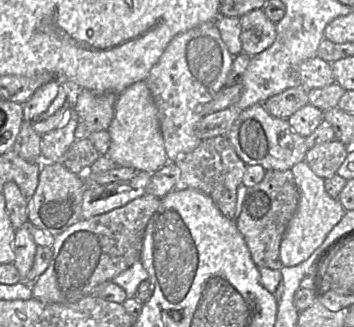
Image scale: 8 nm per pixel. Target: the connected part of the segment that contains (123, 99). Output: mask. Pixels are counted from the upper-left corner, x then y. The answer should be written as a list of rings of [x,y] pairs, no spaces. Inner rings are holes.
[[[144,81],[133,83],[117,97],[114,117],[107,132],[110,135],[110,146],[105,155],[117,166],[153,174],[169,162],[160,130],[157,107]]]

